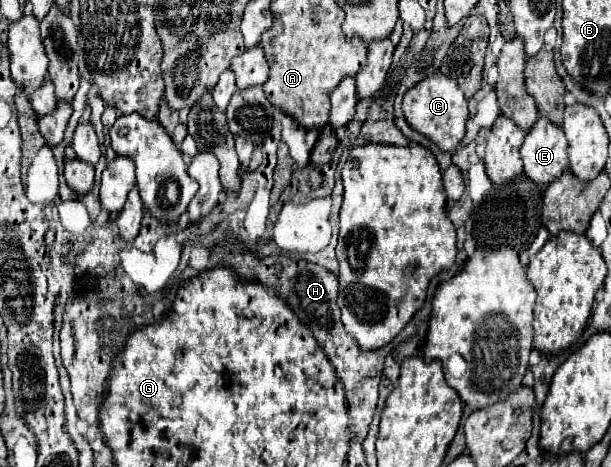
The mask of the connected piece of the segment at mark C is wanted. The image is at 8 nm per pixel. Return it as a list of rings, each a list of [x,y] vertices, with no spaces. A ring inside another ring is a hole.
[[[434,73],[426,79],[422,79],[416,87],[408,89],[402,101],[402,111],[406,123],[418,131],[420,135],[428,137],[432,143],[440,147],[440,151],[454,151],[458,149],[464,133],[466,133],[466,121],[468,121],[468,101],[462,95],[460,87],[454,83],[454,79]]]

